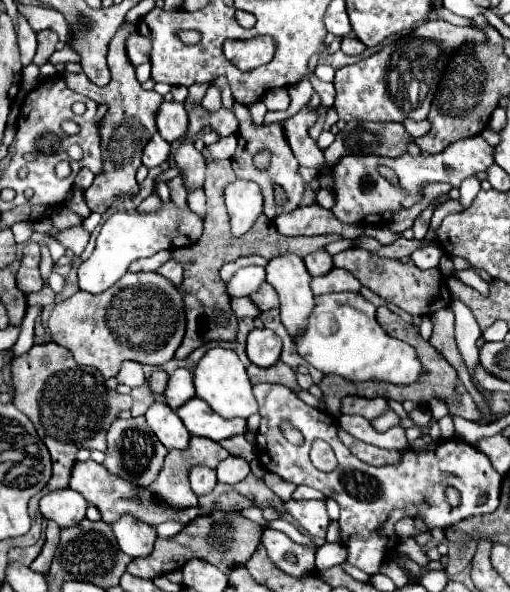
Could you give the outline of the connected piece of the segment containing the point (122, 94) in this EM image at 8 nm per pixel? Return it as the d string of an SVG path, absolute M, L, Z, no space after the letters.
M122 26L116 36L110 42L110 50L108 50L108 68L112 74L110 84L106 86L96 86L92 84L88 78L84 78L84 74L72 74L72 72L60 72L60 76L64 76L64 82L68 84L68 88L72 88L74 92L98 102L98 104L108 104L108 114L102 118L102 126L100 126L100 134L102 134L102 154L104 154L104 172L98 174L92 182L92 186L84 192L86 204L90 208L90 212L98 212L104 214L116 200L118 194L138 194L138 182L136 182L136 172L142 166L142 150L148 144L148 140L152 138L152 134L156 134L156 108L160 108L160 104L164 102L164 98L154 92L154 90L144 90L140 86L140 82L136 80L135 68L128 62L126 50L124 50L124 40L136 32L136 26Z

